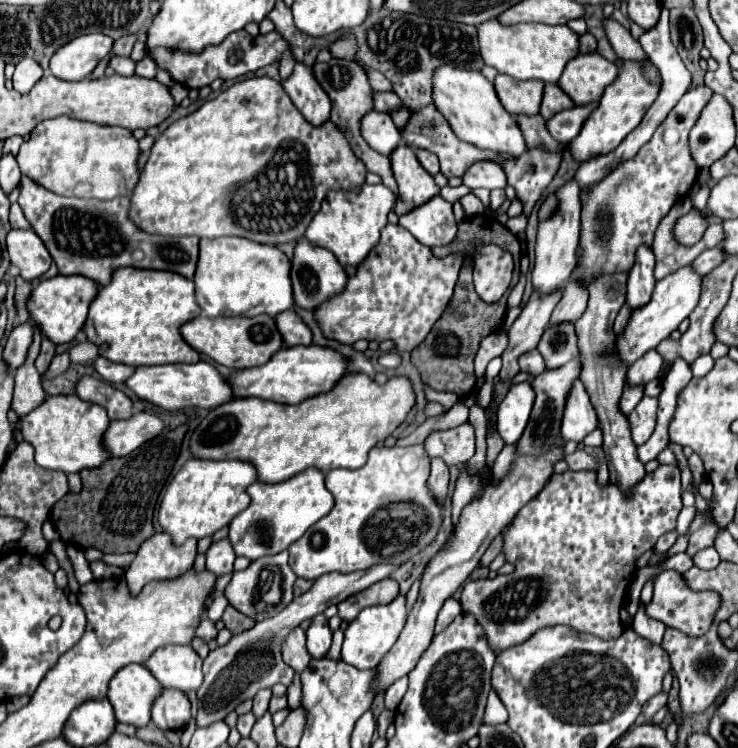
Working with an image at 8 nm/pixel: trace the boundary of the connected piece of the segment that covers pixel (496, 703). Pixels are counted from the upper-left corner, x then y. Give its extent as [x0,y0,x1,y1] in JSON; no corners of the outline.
[485,689,507,724]

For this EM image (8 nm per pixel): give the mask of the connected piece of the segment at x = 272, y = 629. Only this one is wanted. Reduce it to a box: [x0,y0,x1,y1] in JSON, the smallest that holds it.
[195,564,399,726]

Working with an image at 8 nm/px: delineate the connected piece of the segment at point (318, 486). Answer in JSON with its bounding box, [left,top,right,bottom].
[229,468,333,560]

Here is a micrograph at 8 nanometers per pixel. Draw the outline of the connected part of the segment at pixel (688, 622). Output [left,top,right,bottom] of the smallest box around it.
[647,570,719,636]

